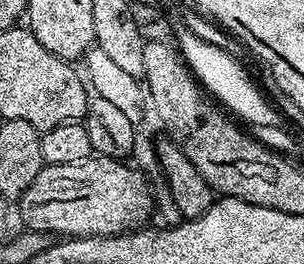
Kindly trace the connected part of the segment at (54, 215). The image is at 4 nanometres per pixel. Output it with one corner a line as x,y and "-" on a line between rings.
91,155
80,163
63,165
43,164
31,185
16,201
18,217
31,233
49,233
62,239
79,237
115,237
121,233
132,233
143,228
154,209
154,193
146,182
146,177
138,169
126,165
125,160
116,157

